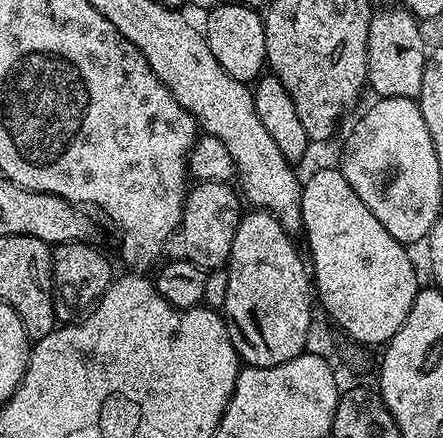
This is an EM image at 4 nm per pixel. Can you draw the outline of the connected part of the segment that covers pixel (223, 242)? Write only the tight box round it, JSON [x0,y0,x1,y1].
[179,181,243,271]

